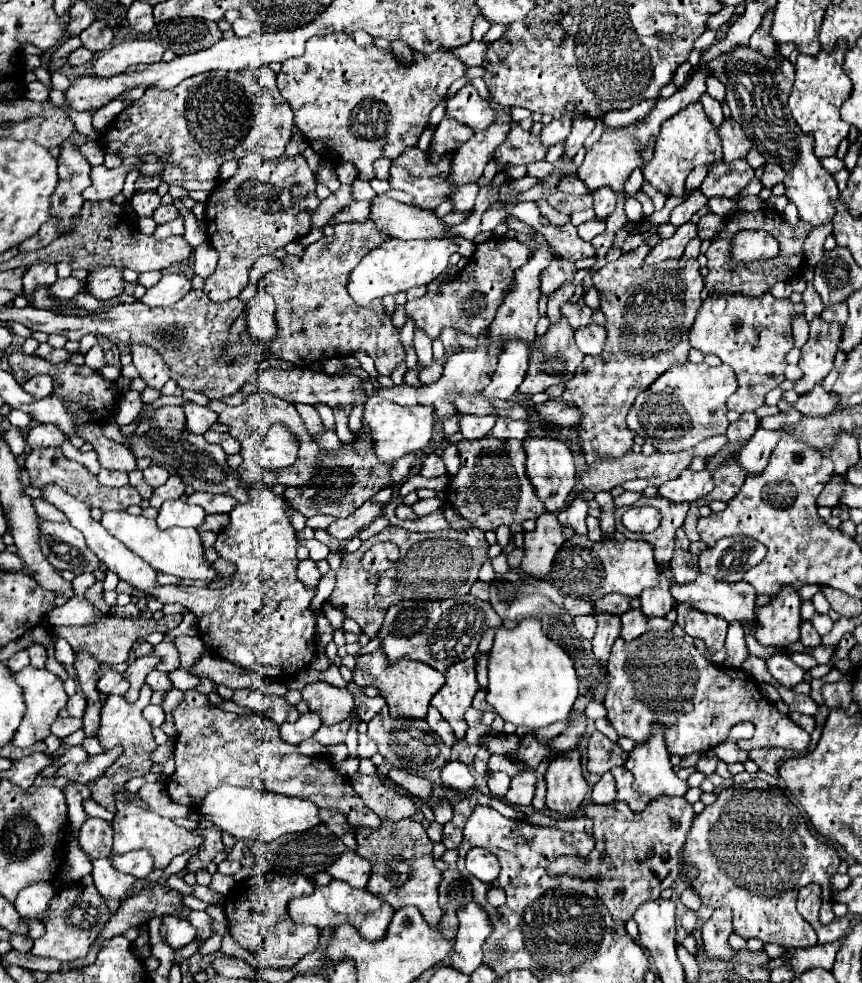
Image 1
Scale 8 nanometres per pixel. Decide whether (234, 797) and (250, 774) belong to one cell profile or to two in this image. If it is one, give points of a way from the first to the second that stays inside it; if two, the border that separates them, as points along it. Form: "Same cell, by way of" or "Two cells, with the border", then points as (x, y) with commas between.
Two cells, with the border (196, 811), (203, 803), (205, 796), (222, 785), (274, 792), (275, 794), (297, 797), (299, 799)

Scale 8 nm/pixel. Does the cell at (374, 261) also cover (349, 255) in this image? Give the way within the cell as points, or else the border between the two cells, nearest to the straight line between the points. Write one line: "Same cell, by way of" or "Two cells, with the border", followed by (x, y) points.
Two cells, with the border (351, 296), (347, 292), (347, 282), (353, 268), (361, 262), (362, 257), (366, 256), (366, 253), (386, 242), (388, 238)

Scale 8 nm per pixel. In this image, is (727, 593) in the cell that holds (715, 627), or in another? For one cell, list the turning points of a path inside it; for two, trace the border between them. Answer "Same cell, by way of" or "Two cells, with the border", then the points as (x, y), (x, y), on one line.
Two cells, with the border (675, 604), (688, 604), (691, 608), (695, 608), (695, 610), (698, 610), (703, 614), (722, 616), (722, 619), (727, 620), (728, 623)

